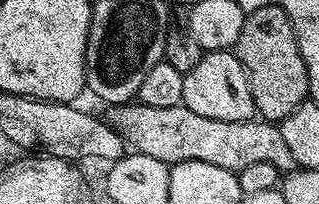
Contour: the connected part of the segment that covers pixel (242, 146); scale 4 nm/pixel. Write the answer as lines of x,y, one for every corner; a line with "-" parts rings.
139,101
113,104
104,113
105,122
125,139
139,154
154,157
166,164
182,160
206,161
233,173
239,173
249,165
273,164
282,173
299,166
277,124
269,120
251,119
246,122
215,121
195,113
184,104
169,108
155,108

